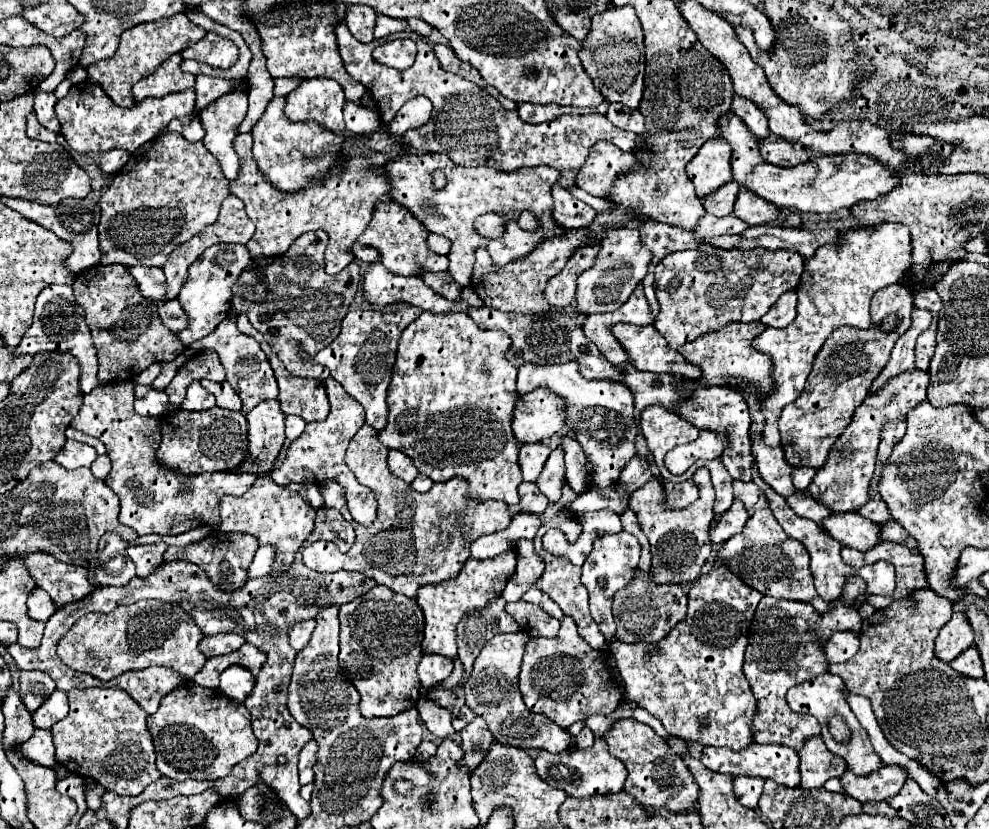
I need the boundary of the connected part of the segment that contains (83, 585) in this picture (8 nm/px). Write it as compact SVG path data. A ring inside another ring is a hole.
M29 552L23 554L21 560L25 562L35 586L51 596L57 610L61 610L65 604L83 600L93 590L83 566L59 562L47 552Z

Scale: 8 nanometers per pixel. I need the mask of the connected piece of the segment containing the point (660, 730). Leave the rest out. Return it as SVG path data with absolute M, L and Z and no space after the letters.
M637 708L637 710L635 710L635 720L651 726L651 728L653 728L661 738L665 738L665 740L671 736L671 734L661 726L661 722L657 722L657 718L653 718L653 716L651 716L647 710L643 710L643 708Z

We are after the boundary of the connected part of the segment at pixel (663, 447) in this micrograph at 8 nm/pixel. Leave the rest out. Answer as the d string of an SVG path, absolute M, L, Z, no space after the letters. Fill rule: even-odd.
M647 406L641 412L639 422L641 422L641 432L647 440L647 448L651 450L659 470L663 466L665 454L671 448L697 440L699 432L691 422L679 418L675 412L669 412L661 406Z

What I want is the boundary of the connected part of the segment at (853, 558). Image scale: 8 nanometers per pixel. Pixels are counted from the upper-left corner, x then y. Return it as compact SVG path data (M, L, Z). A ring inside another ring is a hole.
M881 542L867 552L859 552L853 548L841 548L841 558L845 564L849 564L853 568L861 568L861 566L877 562L877 560L887 560L895 566L895 570L897 570L895 592L887 598L885 596L873 596L867 600L877 610L887 608L897 598L909 598L913 592L917 592L921 588L929 588L923 554L919 550L909 550L903 544Z

